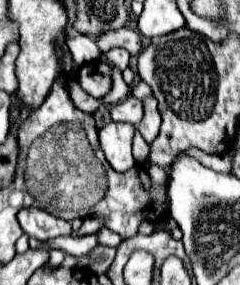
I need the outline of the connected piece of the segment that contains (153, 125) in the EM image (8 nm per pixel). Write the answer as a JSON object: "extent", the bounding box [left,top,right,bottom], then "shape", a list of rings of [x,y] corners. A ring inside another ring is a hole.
{"extent":[138,96,160,144],"shape":[[[148,96],[142,102],[144,102],[144,118],[138,124],[138,130],[140,130],[142,138],[150,144],[158,136],[158,130],[160,130],[160,112],[156,108],[156,98],[154,96]]]}

